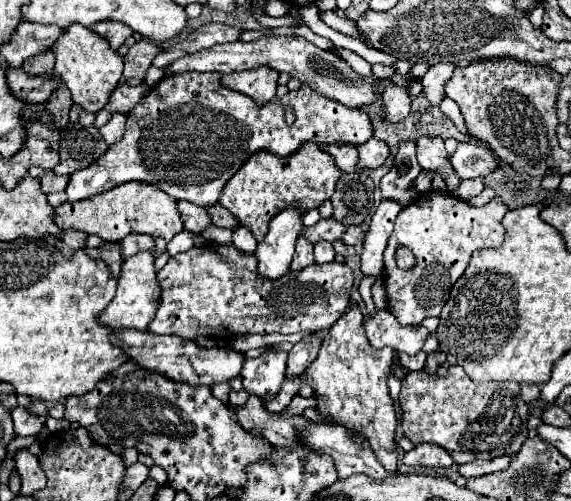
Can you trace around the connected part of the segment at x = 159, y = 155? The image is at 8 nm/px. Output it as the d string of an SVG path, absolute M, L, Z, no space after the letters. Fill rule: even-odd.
M184 72L182 76L166 76L162 78L150 94L128 114L126 132L122 140L112 144L94 164L84 170L74 172L66 186L66 196L70 202L90 198L94 194L106 192L118 184L138 180L148 182L164 190L176 200L188 200L198 206L210 206L218 202L222 186L238 168L246 162L246 158L258 150L268 150L278 156L288 156L296 152L302 142L316 142L316 144L332 144L332 142L348 142L348 144L362 144L372 138L372 124L368 114L358 108L348 108L336 100L330 100L310 86L302 84L296 92L288 92L282 98L272 98L270 102L258 106L250 96L228 90L220 84L218 72ZM286 106L294 108L294 124L288 126L286 122Z

